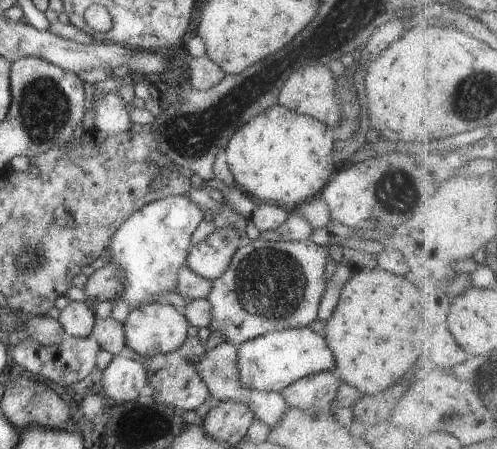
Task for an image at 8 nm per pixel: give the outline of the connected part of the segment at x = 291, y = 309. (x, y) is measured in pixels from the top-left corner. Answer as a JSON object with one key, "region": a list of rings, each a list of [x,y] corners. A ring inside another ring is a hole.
{"region":[[[257,239],[244,248],[238,248],[230,260],[230,266],[219,278],[213,281],[208,302],[212,304],[212,322],[209,328],[220,331],[224,340],[240,346],[270,330],[303,328],[317,319],[318,305],[326,291],[327,247],[318,246],[313,241],[268,241]]]}

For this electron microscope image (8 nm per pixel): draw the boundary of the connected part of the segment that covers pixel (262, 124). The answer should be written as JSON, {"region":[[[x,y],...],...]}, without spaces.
{"region":[[[276,104],[238,128],[226,146],[225,156],[240,192],[258,203],[266,203],[269,200],[284,210],[294,210],[306,200],[317,197],[337,171],[337,156],[334,150],[337,139],[336,128]]]}

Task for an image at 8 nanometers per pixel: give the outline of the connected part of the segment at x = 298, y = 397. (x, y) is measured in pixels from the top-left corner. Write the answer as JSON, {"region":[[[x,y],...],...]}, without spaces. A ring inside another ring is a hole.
{"region":[[[326,370],[296,380],[280,394],[288,400],[289,407],[327,407],[335,402],[341,383],[333,370]]]}

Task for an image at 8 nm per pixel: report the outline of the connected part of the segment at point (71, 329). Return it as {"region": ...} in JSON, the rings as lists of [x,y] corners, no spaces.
{"region":[[[70,301],[70,304],[62,310],[59,322],[68,336],[88,337],[93,335],[97,319],[93,305],[87,301]]]}

